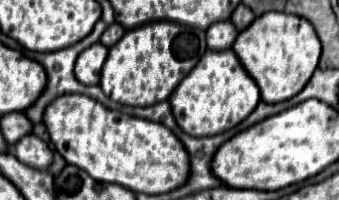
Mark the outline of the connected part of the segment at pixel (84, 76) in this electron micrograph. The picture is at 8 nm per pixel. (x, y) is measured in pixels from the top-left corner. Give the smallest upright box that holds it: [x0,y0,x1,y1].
[74,43,108,85]

